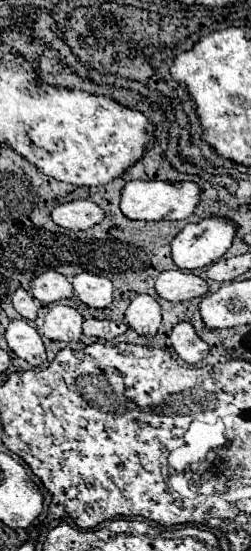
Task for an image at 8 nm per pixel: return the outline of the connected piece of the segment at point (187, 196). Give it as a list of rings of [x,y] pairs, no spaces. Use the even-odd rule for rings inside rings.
[[[134,180],[122,188],[120,210],[130,220],[146,220],[146,222],[152,222],[152,220],[184,220],[198,206],[198,198],[200,198],[200,188],[194,182]]]

